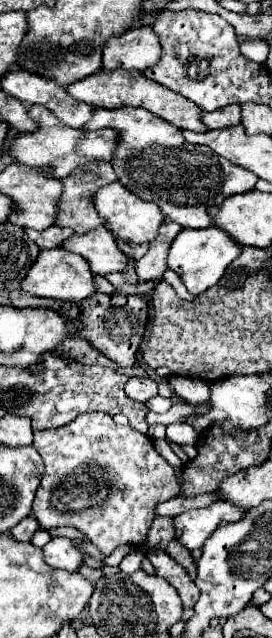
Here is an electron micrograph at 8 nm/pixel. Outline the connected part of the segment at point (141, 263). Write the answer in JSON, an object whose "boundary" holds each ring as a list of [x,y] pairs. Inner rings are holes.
{"boundary":[[[165,219],[159,227],[159,233],[157,237],[149,243],[149,251],[139,259],[135,261],[135,267],[137,267],[137,275],[139,275],[139,281],[153,281],[153,279],[161,279],[161,275],[165,273],[165,259],[167,259],[167,251],[173,243],[173,239],[177,237],[177,233],[181,231],[183,227]]]}

